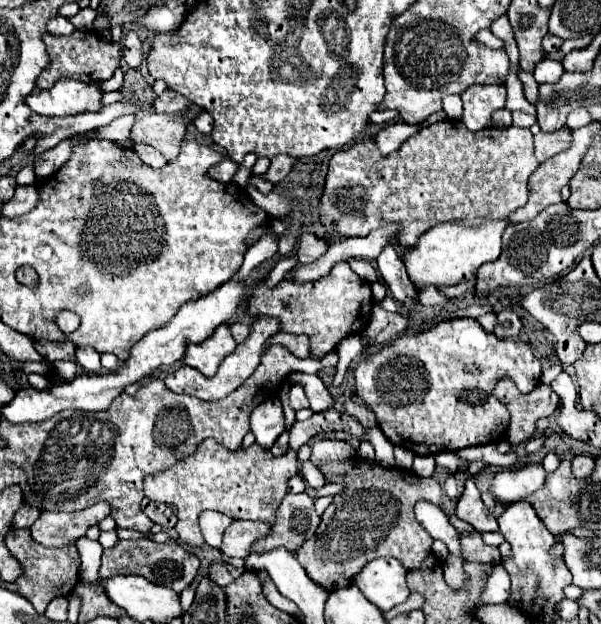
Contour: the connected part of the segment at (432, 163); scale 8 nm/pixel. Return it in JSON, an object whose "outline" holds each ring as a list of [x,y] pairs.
{"outline":[[[446,119],[446,121],[438,121],[438,123],[432,123],[428,127],[424,127],[422,131],[418,131],[416,135],[412,135],[410,139],[406,139],[402,143],[402,147],[394,153],[390,153],[388,157],[380,157],[378,155],[378,149],[374,147],[374,141],[370,139],[362,139],[358,141],[356,145],[348,147],[348,149],[342,149],[342,151],[336,151],[330,159],[330,169],[328,169],[328,177],[326,177],[326,191],[320,199],[320,221],[328,227],[332,227],[334,231],[338,231],[340,235],[344,237],[366,237],[370,231],[382,227],[382,225],[400,225],[402,227],[402,233],[398,235],[398,241],[402,241],[402,247],[414,247],[418,243],[418,237],[422,233],[426,233],[430,227],[434,227],[436,223],[442,223],[442,221],[452,221],[456,217],[490,217],[490,219],[498,219],[498,217],[508,217],[512,211],[516,211],[518,207],[524,207],[526,201],[528,201],[528,179],[530,175],[538,169],[540,161],[532,155],[532,133],[530,129],[522,129],[522,127],[488,127],[488,129],[482,129],[478,133],[472,133],[466,129],[466,125],[462,121],[456,121],[456,119]]]}

